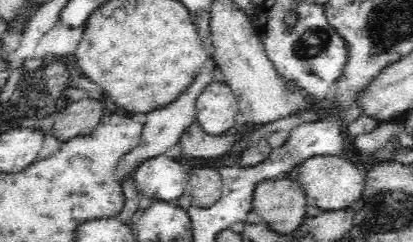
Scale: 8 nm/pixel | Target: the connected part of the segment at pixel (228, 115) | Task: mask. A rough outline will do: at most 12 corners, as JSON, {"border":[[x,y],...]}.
{"border":[[222,81],[205,85],[196,121],[211,136],[237,118],[233,91]]}

